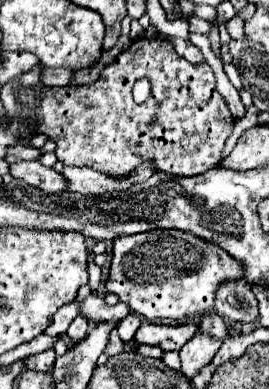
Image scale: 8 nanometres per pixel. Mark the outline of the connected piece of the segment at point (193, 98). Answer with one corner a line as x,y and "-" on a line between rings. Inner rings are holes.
140,38
132,42
130,48
108,64
100,78
92,84
20,92
20,100
26,100
26,104
34,104
38,108
38,118
42,120
38,132
56,142
58,160
62,160
66,166
90,166
98,172
114,174
130,172
134,164
140,164
140,154
148,154
158,164
158,170
174,176
202,174
218,164
234,126
234,116
222,94
216,90
212,68
208,64
190,64
176,52
170,40
160,38
-
140,78
148,78
152,82
152,92
146,104
136,104
132,100
132,86

